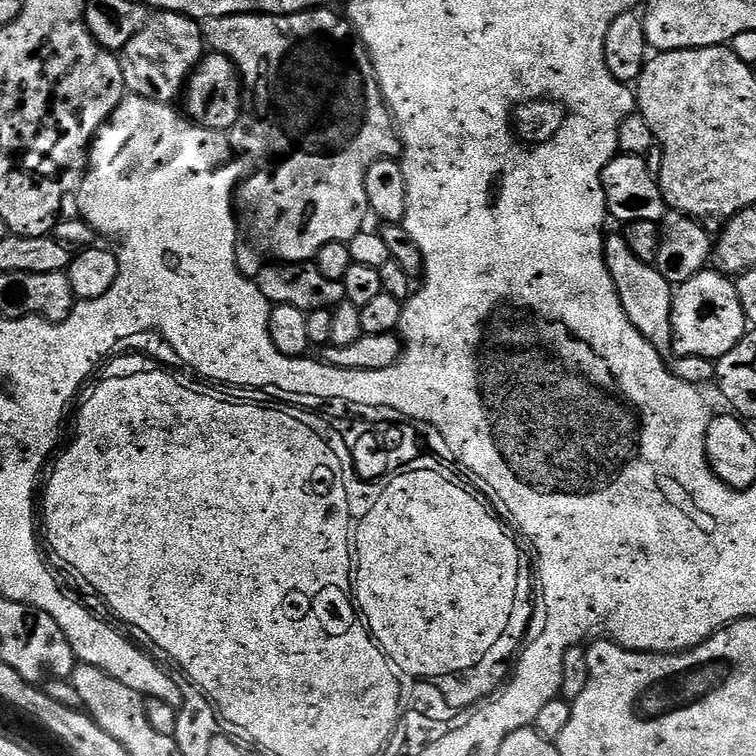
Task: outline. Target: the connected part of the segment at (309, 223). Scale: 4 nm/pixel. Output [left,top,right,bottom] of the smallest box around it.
[202,7,401,278]

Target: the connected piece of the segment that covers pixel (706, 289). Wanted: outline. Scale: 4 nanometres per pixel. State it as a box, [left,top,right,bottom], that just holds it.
[670,268,748,362]

